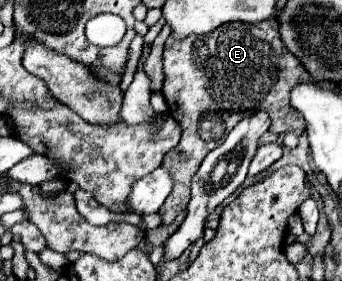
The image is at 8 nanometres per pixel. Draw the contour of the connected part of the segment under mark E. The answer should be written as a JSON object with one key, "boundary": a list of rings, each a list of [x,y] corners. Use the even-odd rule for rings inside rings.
{"boundary":[[[267,18],[257,24],[231,22],[215,28],[205,36],[189,36],[181,42],[169,38],[163,52],[163,96],[169,106],[169,114],[179,122],[183,136],[171,150],[163,168],[171,172],[173,192],[167,196],[159,210],[163,224],[171,224],[179,212],[189,204],[189,182],[197,172],[203,158],[223,142],[233,126],[245,116],[265,110],[271,118],[269,132],[283,134],[291,130],[305,130],[303,118],[291,108],[291,88],[301,82],[315,82],[307,70],[295,60],[279,38],[279,24],[275,18]],[[205,100],[217,100],[213,106],[205,106]]]}

